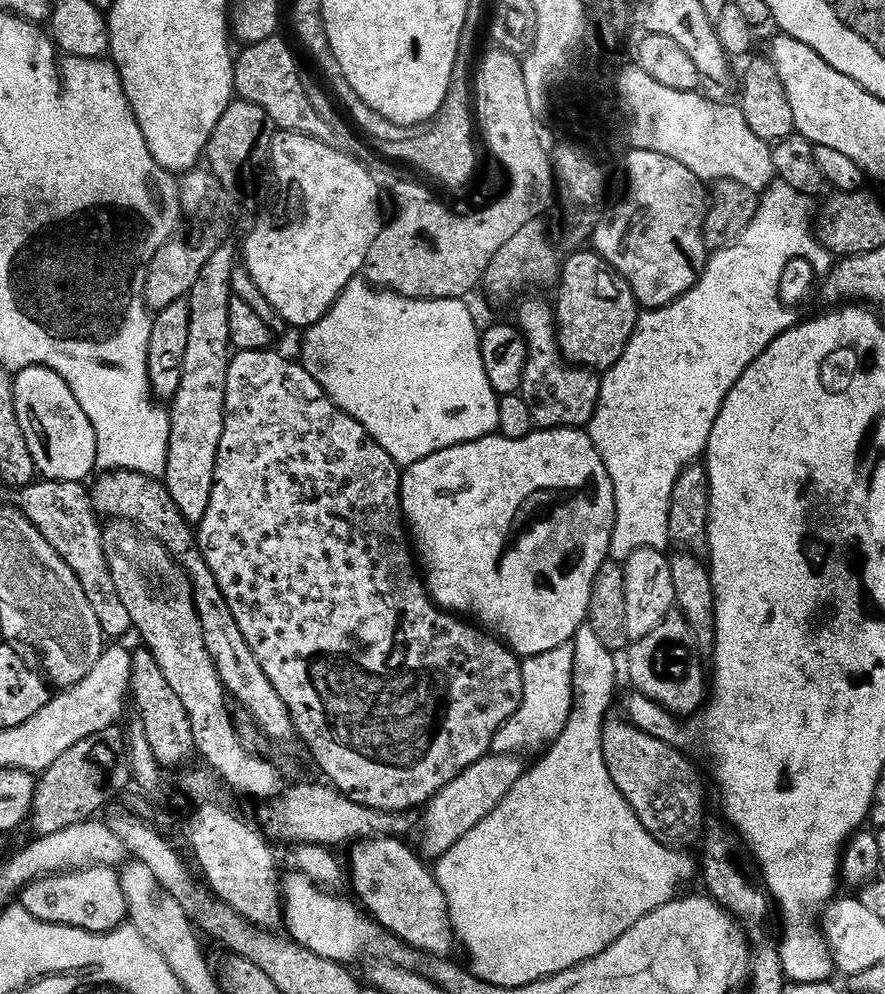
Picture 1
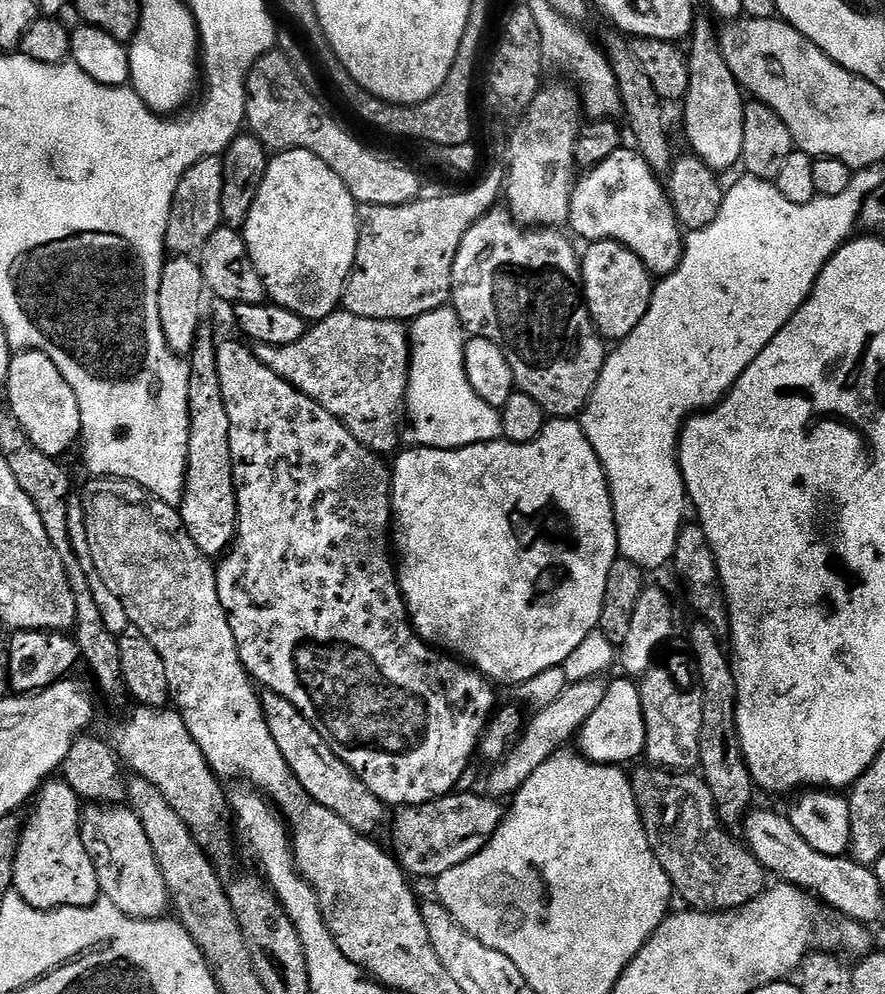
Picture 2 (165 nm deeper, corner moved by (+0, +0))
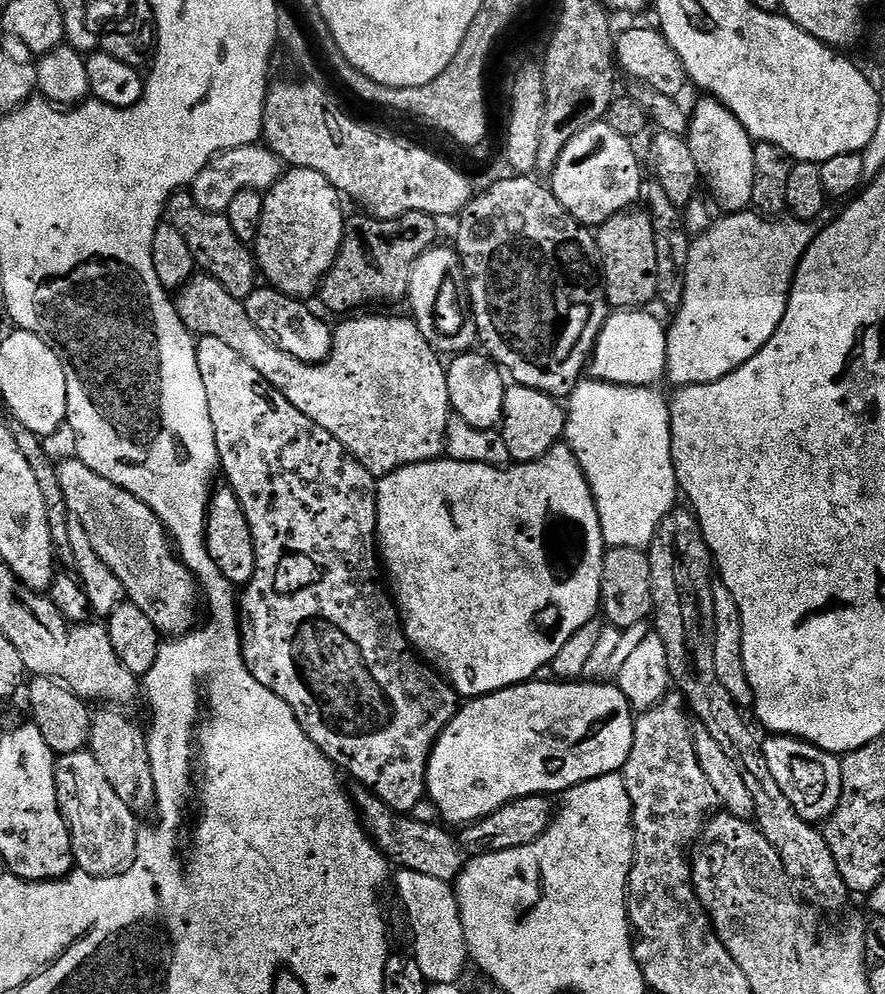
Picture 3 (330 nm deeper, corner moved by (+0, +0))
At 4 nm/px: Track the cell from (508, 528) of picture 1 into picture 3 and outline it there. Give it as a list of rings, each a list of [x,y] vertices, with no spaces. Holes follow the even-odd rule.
[[[567,443],[555,444],[542,458],[525,464],[495,468],[478,462],[462,462],[451,458],[427,460],[421,464],[411,464],[379,477],[376,482],[376,513],[378,514],[378,556],[383,571],[392,579],[390,592],[400,609],[400,619],[408,643],[425,661],[430,662],[445,680],[451,684],[457,697],[475,698],[488,696],[491,692],[501,692],[515,684],[529,683],[540,671],[547,669],[552,660],[588,624],[597,619],[601,611],[600,587],[602,586],[602,566],[606,545],[602,526],[598,518],[596,503],[588,485],[586,474]]]

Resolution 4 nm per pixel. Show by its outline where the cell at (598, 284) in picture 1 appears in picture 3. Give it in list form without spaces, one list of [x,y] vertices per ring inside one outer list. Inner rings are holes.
[[[647,211],[619,212],[595,233],[600,251],[600,267],[604,278],[604,293],[613,309],[644,308],[656,300],[658,290],[658,257],[654,247],[654,226]]]

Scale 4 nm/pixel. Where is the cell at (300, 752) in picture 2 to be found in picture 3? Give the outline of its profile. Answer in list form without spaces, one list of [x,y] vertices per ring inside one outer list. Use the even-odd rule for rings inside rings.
[[[360,786],[355,790],[354,803],[363,819],[364,829],[393,865],[428,874],[449,885],[459,877],[466,863],[466,853],[459,839],[448,833],[451,831],[447,827],[439,823],[427,824],[424,820],[411,820],[413,817],[408,814],[397,815],[385,800],[379,800],[367,788]]]

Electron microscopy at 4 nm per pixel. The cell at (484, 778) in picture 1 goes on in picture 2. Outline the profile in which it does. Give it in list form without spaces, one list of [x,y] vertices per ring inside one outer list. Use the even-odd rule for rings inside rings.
[[[600,678],[573,680],[566,685],[562,694],[558,694],[558,698],[554,698],[554,702],[539,709],[535,713],[536,717],[529,724],[527,721],[526,731],[519,737],[518,743],[493,767],[497,768],[488,776],[487,795],[493,798],[508,798],[516,793],[524,785],[526,778],[530,778],[530,774],[534,774],[534,770],[538,770],[538,766],[542,766],[542,762],[555,756],[567,745],[564,743],[571,736],[573,739],[579,733],[586,718],[590,718],[590,714],[594,714],[594,710],[598,710],[598,706],[602,706],[602,698],[606,698],[607,689],[608,684]]]

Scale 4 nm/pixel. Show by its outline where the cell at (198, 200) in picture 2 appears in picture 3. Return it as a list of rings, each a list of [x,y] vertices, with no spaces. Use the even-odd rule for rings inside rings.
[[[257,142],[238,146],[234,150],[219,152],[207,166],[194,178],[190,185],[190,195],[194,203],[207,212],[227,213],[230,202],[242,194],[242,190],[250,190],[265,193],[269,188],[275,186],[284,175],[286,165],[283,160],[279,160],[274,153],[263,143]]]

